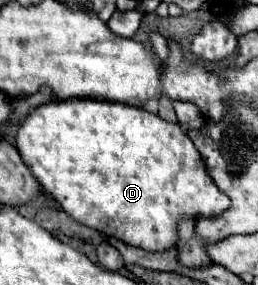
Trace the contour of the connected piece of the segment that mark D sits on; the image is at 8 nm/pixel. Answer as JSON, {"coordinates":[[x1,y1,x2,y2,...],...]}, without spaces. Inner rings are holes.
{"coordinates":[[69,99,69,101,49,101,41,107,35,107,31,111,31,115,23,121,19,133,17,133,17,149,21,151,21,159,23,163,27,163,27,167,31,169,31,173,35,175,35,179,61,203,61,207,65,209,67,215,71,215,77,223,87,225,91,229,103,231,105,235,111,235,119,241,125,241,131,247,141,247,145,251,169,251,177,245,179,241,179,233,177,233,177,223,181,217,189,217,189,219,199,219,199,217,219,217,227,207,229,207,229,197,225,193,221,193,217,189,217,185,213,183,211,175,207,173,207,167,199,155,199,151,195,149,193,141,187,137,187,133,177,125,177,123,169,123,165,119,161,119,159,115,153,115,141,107,131,107,131,105,123,105,123,103,107,103,107,101,99,101,99,99]]}

